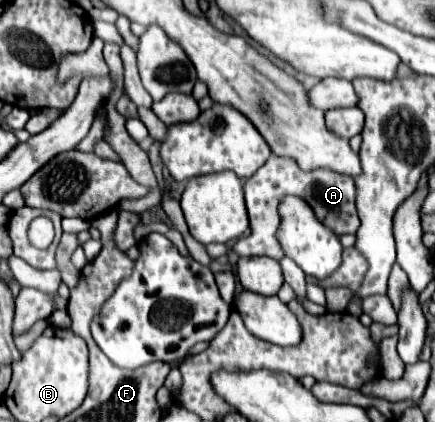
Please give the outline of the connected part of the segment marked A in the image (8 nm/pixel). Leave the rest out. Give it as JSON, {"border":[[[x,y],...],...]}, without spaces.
{"border":[[[270,156],[268,162],[256,172],[256,176],[250,176],[244,182],[244,194],[246,194],[246,208],[250,216],[250,236],[240,238],[232,250],[238,256],[270,256],[274,260],[282,258],[282,248],[276,240],[276,230],[280,224],[278,216],[278,202],[286,194],[296,194],[302,200],[306,200],[318,220],[326,224],[330,230],[334,230],[338,236],[342,234],[354,234],[360,226],[358,214],[356,214],[356,188],[354,180],[350,176],[344,176],[340,172],[328,172],[326,168],[316,168],[314,172],[304,172],[296,160],[292,158],[280,158],[280,156]]]}

